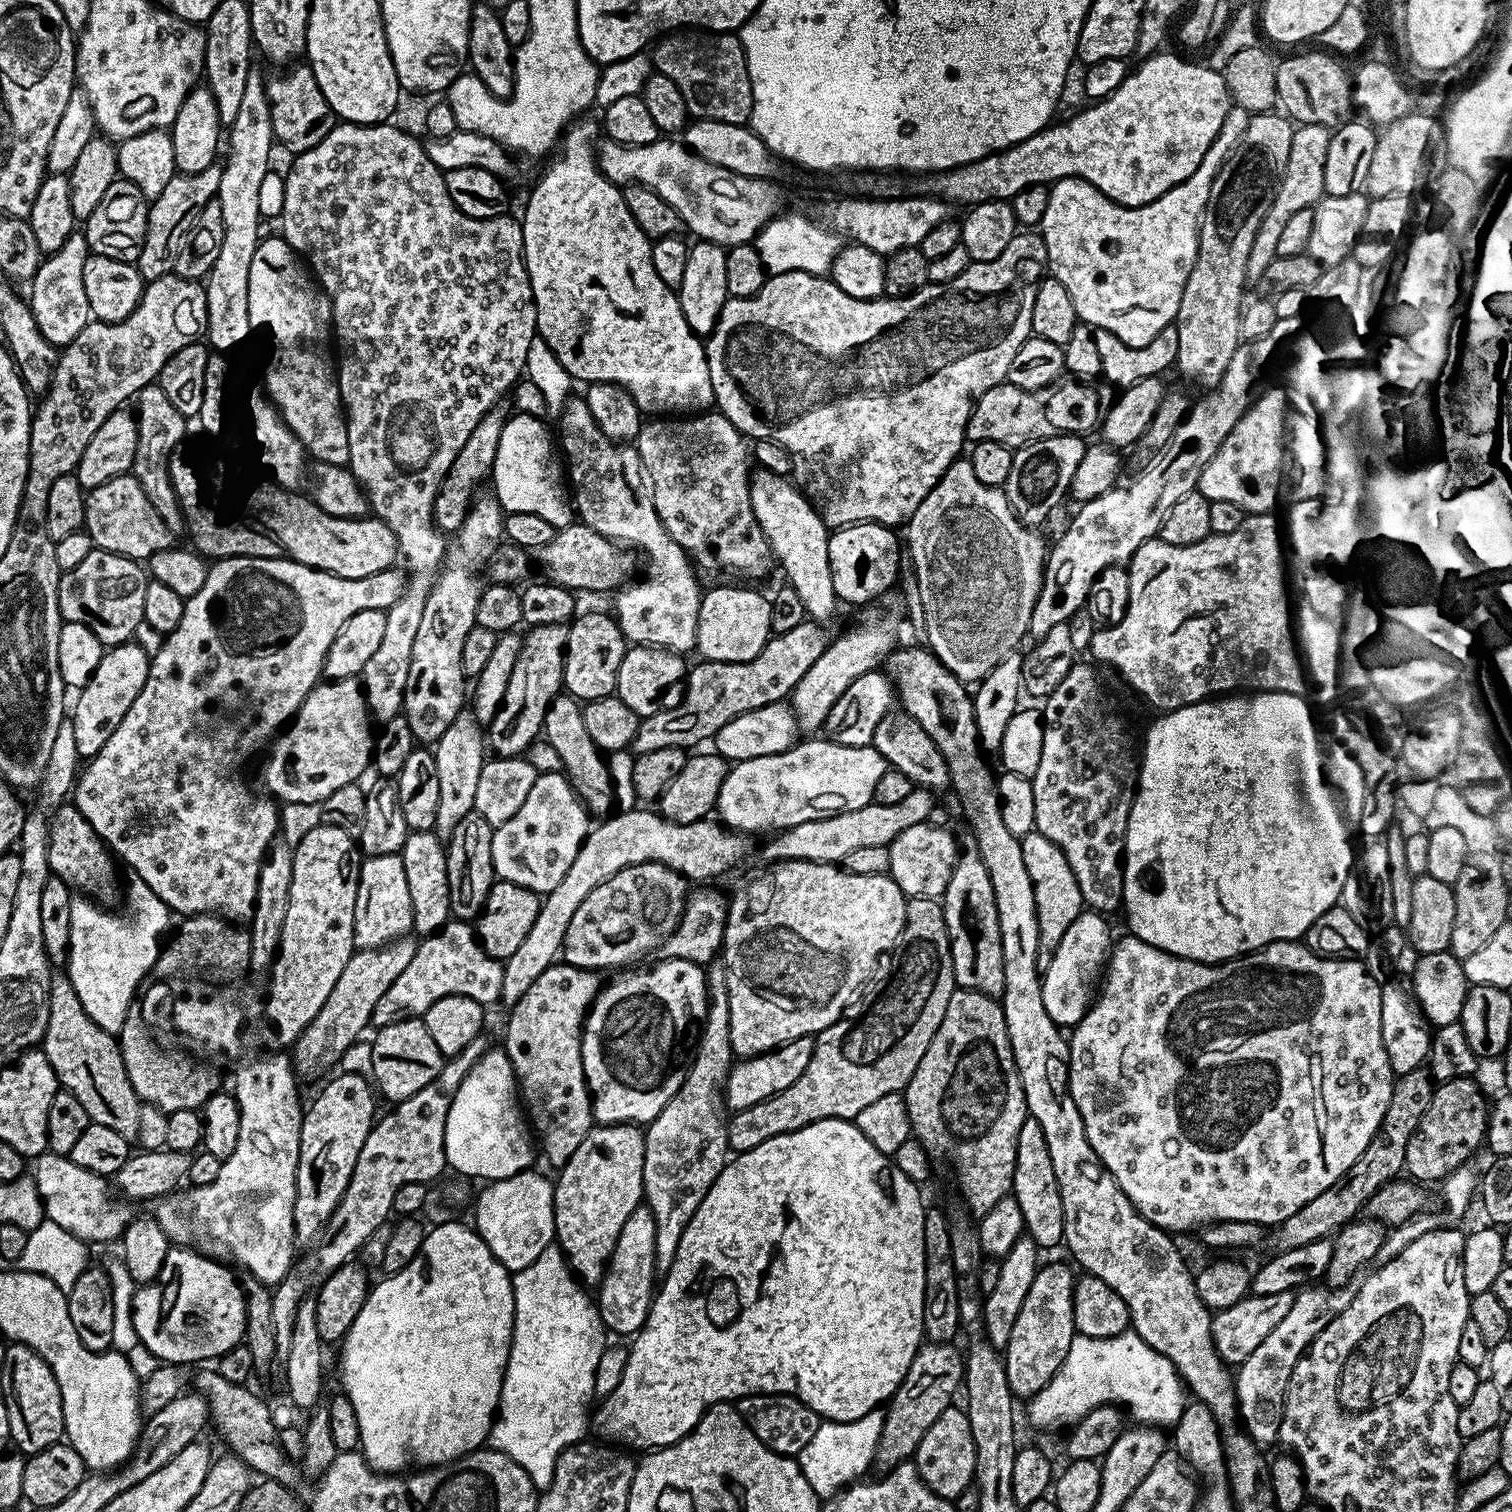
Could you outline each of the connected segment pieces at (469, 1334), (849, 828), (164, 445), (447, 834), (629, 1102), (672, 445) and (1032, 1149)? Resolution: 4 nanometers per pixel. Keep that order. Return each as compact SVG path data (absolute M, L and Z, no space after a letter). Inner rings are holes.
M440 1224L424 1237L420 1253L402 1270L385 1275L371 1285L368 1297L358 1310L358 1318L354 1318L354 1326L350 1326L344 1335L340 1352L340 1380L344 1383L343 1395L354 1402L354 1411L358 1414L360 1430L359 1451L364 1453L368 1465L376 1472L385 1474L404 1474L409 1470L437 1468L440 1464L449 1464L451 1460L462 1458L468 1452L474 1452L489 1439L492 1421L498 1415L500 1407L500 1391L504 1381L504 1371L508 1365L508 1355L512 1345L512 1319L514 1318L514 1290L512 1276L494 1254L490 1252L483 1238L475 1228L467 1224Z
M913 787L902 802L894 802L894 806L882 806L870 803L858 810L834 812L821 820L802 822L793 828L783 829L773 835L772 840L764 848L764 856L768 862L782 860L809 860L819 864L836 864L843 862L846 854L858 850L862 846L882 846L887 848L892 839L902 830L910 830L910 826L918 826L929 819L932 812L933 793L926 788Z
M159 383L147 384L138 394L139 400L140 449L136 451L134 472L139 479L142 490L146 490L156 513L162 518L166 530L170 530L174 534L180 534L186 528L184 511L180 508L176 491L172 489L172 479L168 473L168 462L172 459L174 450L179 449L185 443L184 424L186 424L186 417L178 410L174 410L170 398L166 398L166 394L160 389Z
M462 710L446 726L446 734L434 745L434 755L438 766L438 818L434 829L441 840L447 842L456 833L458 822L472 813L477 797L478 778L486 761L486 736L482 725L476 721L471 711Z
M664 958L661 961L661 964L654 965L649 972L632 972L636 970L628 970L620 974L625 974L625 976L618 977L613 984L605 983L596 996L592 1007L588 1009L588 1015L584 1018L584 1026L580 1033L582 1066L586 1074L588 1093L592 1095L592 1118L596 1124L647 1126L651 1120L658 1118L658 1114L662 1114L662 1106L666 1106L666 1102L670 1102L670 1098L674 1098L674 1094L678 1094L678 1086L682 1086L682 1082L688 1073L688 1066L692 1063L692 1053L696 1051L696 1042L708 1009L708 977L701 965L689 960L669 960Z
M716 410L709 411L707 414L696 414L691 418L652 418L649 420L652 420L649 424L648 421L641 423L640 433L634 437L634 447L638 450L640 467L644 469L647 483L650 485L654 510L658 514L662 526L670 534L670 538L674 538L674 542L678 542L678 546L684 549L697 565L705 564L708 568L749 568L752 572L762 571L767 566L768 560L770 564L770 549L758 522L754 518L754 510L748 501L750 448L748 444L744 445L746 443L745 437Z
M1034 1119L1022 1122L1022 1130L1018 1130L1018 1146L1016 1147L1016 1165L1012 1175L1012 1191L1010 1193L1022 1209L1022 1218L1027 1235L1041 1249L1052 1248L1064 1239L1064 1215L1062 1214L1062 1194L1058 1186L1058 1178L1054 1178L1054 1165L1050 1162L1050 1150L1046 1150L1046 1134L1042 1134L1042 1126Z

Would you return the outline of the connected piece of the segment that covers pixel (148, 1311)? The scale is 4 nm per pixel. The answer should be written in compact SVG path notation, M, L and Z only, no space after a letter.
M188 1246L169 1247L166 1262L156 1279L137 1287L132 1303L134 1328L142 1348L153 1352L157 1361L165 1364L187 1364L196 1366L199 1360L215 1361L226 1350L238 1346L248 1331L246 1302L241 1281L228 1268L223 1268L219 1259L201 1254Z

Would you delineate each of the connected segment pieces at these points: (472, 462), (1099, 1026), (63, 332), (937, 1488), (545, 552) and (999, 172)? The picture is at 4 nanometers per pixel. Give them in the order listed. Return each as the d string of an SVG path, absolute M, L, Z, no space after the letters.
M503 406L490 409L478 422L478 426L474 426L470 438L466 438L466 446L462 446L462 450L458 450L458 458L454 458L454 462L450 462L450 470L438 486L438 494L434 498L434 510L432 511L432 518L441 532L455 534L462 526L462 522L466 520L468 507L472 505L478 495L476 487L483 480L485 483L489 479L494 466L494 454L498 454L498 438L502 438L502 426L509 415L509 409L506 410Z
M1124 934L1121 940L1119 937L1110 949L1106 965L1106 979L1103 981L1094 1003L1089 1007L1088 1013L1071 1029L1072 1036L1070 1032L1068 1040L1068 1089L1074 1098L1074 1106L1078 1106L1078 1114L1082 1114L1082 1126L1086 1126L1086 1138L1090 1142L1090 1146L1094 1146L1094 1154L1098 1154L1098 1158L1106 1166L1106 1170L1110 1170L1114 1182L1118 1182L1118 1186L1126 1194L1126 1198L1130 1198L1132 1205L1140 1211L1140 1216L1169 1234L1188 1232L1191 1228L1196 1230L1205 1224L1213 1224L1223 1220L1278 1226L1286 1218L1290 1218L1290 1214L1298 1214L1298 1210L1302 1210L1302 1206L1306 1206L1306 1202L1310 1202L1310 1198L1318 1198L1318 1194L1322 1194L1322 1190L1334 1186L1334 1182L1338 1182L1338 1178L1342 1178L1342 1174L1346 1174L1346 1170L1350 1170L1350 1166L1354 1166L1354 1162L1358 1162L1362 1150L1366 1150L1366 1146L1370 1146L1370 1138L1374 1138L1380 1131L1380 1123L1383 1122L1386 1110L1390 1106L1394 1073L1390 1066L1390 1058L1386 1054L1386 1046L1382 1042L1381 987L1381 981L1375 980L1366 970L1363 959L1337 960L1329 958L1318 952L1311 952L1307 944L1295 940L1279 940L1258 949L1256 952L1250 952L1247 956L1238 956L1235 960L1225 960L1223 964L1203 964L1175 956L1166 950L1158 950L1154 946L1142 942L1142 938L1131 934Z
M73 234L62 246L62 250L45 255L40 262L38 274L30 281L32 298L31 310L38 330L43 338L55 346L63 346L74 342L78 334L90 322L86 290L82 290L82 269L86 267L86 258L90 255L88 244L83 235Z
M953 1406L942 1410L934 1426L926 1430L922 1442L918 1442L914 1463L922 1482L942 1498L955 1502L958 1494L966 1490L976 1479L976 1451L974 1434L970 1431L970 1418L963 1407Z
M573 522L570 526L559 529L556 537L542 549L539 556L545 570L548 571L547 579L551 583L561 584L562 587L571 588L577 593L611 593L621 583L620 575L624 572L620 551L622 548L617 541L599 536L597 532L590 530L590 526Z
M1161 50L1139 62L1141 64L1129 71L1118 90L1114 90L1104 100L1089 103L1089 108L1082 109L1065 124L1053 123L1038 134L978 162L949 168L946 172L917 175L909 179L912 181L908 184L907 195L935 196L937 200L943 200L952 206L971 206L995 200L1010 202L1014 194L1018 194L1018 190L1026 190L1026 186L1051 186L1057 180L1079 176L1081 180L1093 184L1103 196L1127 208L1154 202L1159 196L1166 194L1166 190L1178 186L1186 178L1190 178L1190 174L1194 174L1198 162L1202 162L1206 150L1210 150L1234 103L1223 75L1203 63L1191 64L1167 50Z

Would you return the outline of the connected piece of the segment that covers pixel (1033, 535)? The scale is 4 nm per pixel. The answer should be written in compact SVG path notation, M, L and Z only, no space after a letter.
M958 458L942 474L942 478L922 498L918 510L906 521L908 528L908 544L906 540L906 556L912 559L912 572L916 575L916 596L920 599L920 612L924 615L924 636L928 639L927 647L933 656L940 661L940 665L951 672L957 680L965 685L972 686L977 682L987 678L990 670L998 666L1001 660L1009 655L1011 648L1016 648L1020 644L1023 636L1029 635L1028 623L1032 617L1032 604L1036 601L1036 596L1040 592L1040 582L1042 579L1042 569L1046 559L1046 544L1040 541L1039 531L1020 523L1015 512L1008 507L1008 500L1004 497L1004 489L1000 486L983 484L978 482L978 478L972 469L972 461L968 458Z

